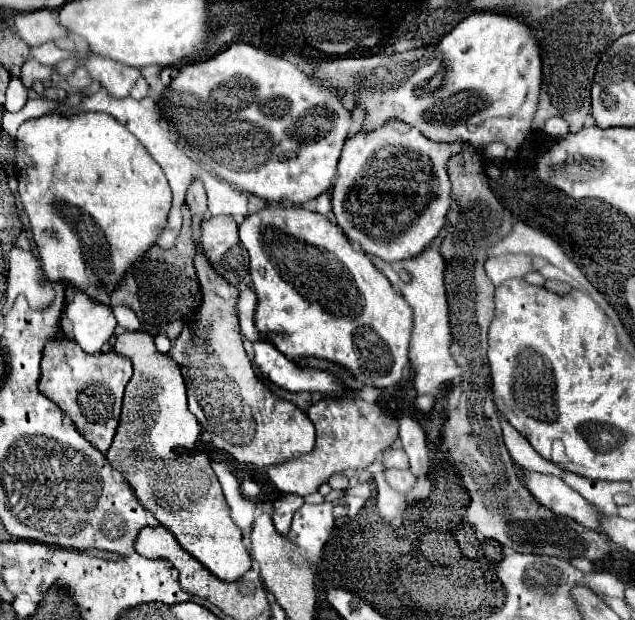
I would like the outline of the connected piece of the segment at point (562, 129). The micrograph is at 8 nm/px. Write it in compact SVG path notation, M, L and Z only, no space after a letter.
M551 117L551 119L545 121L543 131L547 131L547 135L551 135L551 137L555 137L555 139L563 139L563 137L569 133L569 125L567 125L567 121L561 119L561 117Z

